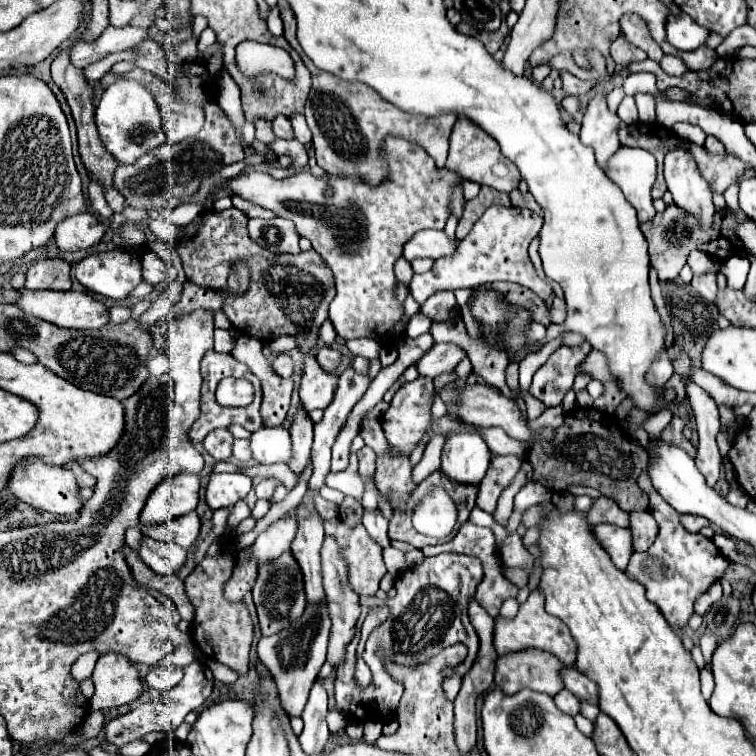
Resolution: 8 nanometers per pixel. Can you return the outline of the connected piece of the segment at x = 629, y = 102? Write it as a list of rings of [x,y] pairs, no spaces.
[[[624,97],[624,101],[618,107],[618,117],[630,125],[630,123],[638,123],[638,111],[636,111],[636,103],[634,97]]]

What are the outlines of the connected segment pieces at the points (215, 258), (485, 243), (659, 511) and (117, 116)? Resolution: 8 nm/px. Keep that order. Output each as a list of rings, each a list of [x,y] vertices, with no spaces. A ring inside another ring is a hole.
[[[230,207],[223,211],[206,210],[186,227],[180,229],[176,249],[182,259],[186,279],[226,295],[222,311],[230,323],[244,335],[262,339],[264,343],[274,341],[280,335],[292,333],[298,337],[298,347],[308,351],[318,339],[320,325],[328,319],[328,305],[334,299],[334,277],[322,257],[310,249],[296,255],[270,253],[258,247],[246,231],[248,217]],[[234,261],[246,261],[250,267],[250,287],[244,295],[232,295],[228,277]]]
[[[490,207],[472,227],[470,235],[458,243],[458,251],[454,257],[436,259],[432,269],[422,275],[414,275],[410,281],[410,293],[418,305],[424,305],[430,295],[436,291],[454,291],[454,289],[472,289],[492,281],[512,281],[522,287],[528,287],[538,297],[548,299],[552,295],[552,287],[538,279],[530,257],[528,245],[540,233],[542,219],[536,217],[530,209],[516,207]]]
[[[658,493],[650,495],[650,513],[660,525],[658,539],[646,553],[634,553],[626,567],[626,575],[646,587],[646,597],[652,601],[672,627],[684,627],[694,613],[694,601],[708,591],[708,587],[720,579],[728,567],[724,555],[716,549],[712,539],[700,533],[688,533],[680,525],[680,514],[676,513]]]
[[[120,77],[108,85],[96,107],[94,119],[104,147],[116,157],[118,163],[132,163],[166,141],[166,133],[162,129],[162,113],[158,113],[158,103],[154,101],[150,87],[128,77]]]

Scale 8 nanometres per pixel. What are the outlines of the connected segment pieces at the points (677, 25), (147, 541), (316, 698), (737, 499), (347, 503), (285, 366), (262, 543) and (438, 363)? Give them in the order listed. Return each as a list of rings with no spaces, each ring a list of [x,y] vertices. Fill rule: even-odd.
[[[686,13],[670,15],[666,21],[666,35],[668,41],[680,49],[680,51],[696,51],[700,47],[706,47],[710,31],[698,25],[692,17]]]
[[[150,537],[140,539],[138,555],[154,573],[160,575],[176,575],[186,561],[186,549],[174,543],[154,541]]]
[[[316,679],[310,689],[308,703],[302,711],[304,731],[298,737],[306,755],[316,755],[324,751],[324,745],[330,737],[330,731],[326,725],[326,711],[328,711],[328,697],[324,689],[324,681]]]
[[[734,482],[730,486],[726,497],[729,503],[740,508],[746,508],[749,498],[749,495],[738,485],[737,482]]]
[[[345,496],[339,511],[341,520],[350,527],[355,527],[363,516],[363,507],[351,496]]]
[[[280,353],[274,363],[272,363],[274,371],[280,375],[280,377],[290,377],[294,373],[294,363],[292,363],[292,357],[288,353]]]
[[[286,515],[278,519],[276,523],[268,525],[260,531],[258,539],[252,545],[252,551],[258,559],[258,563],[276,559],[282,551],[286,551],[296,535],[296,519],[292,515]]]
[[[436,343],[430,349],[430,353],[424,353],[424,357],[420,357],[420,361],[416,361],[418,375],[436,377],[444,371],[450,371],[460,363],[460,359],[464,355],[466,353],[460,347],[452,345],[452,343]]]

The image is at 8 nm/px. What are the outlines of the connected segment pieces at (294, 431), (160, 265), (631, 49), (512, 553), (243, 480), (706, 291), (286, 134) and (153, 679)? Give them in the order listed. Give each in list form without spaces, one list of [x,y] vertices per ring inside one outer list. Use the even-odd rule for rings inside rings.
[[[298,411],[296,413],[296,421],[290,427],[290,435],[292,435],[292,457],[288,461],[290,471],[300,477],[302,471],[308,467],[310,463],[310,445],[312,445],[312,421],[308,417],[306,411]]]
[[[146,249],[142,253],[141,263],[142,276],[145,281],[149,283],[160,283],[165,279],[168,265],[152,249]]]
[[[622,35],[612,43],[610,55],[618,67],[626,67],[632,61],[644,61],[646,59],[646,53],[642,49],[634,47],[632,43],[628,43]]]
[[[518,533],[506,535],[500,547],[500,555],[506,567],[526,567],[528,571],[532,571],[532,555],[528,553],[528,549],[524,549],[522,537]]]
[[[216,473],[210,475],[206,489],[206,503],[210,509],[232,507],[240,499],[246,499],[252,489],[252,479],[242,473]]]
[[[708,271],[708,273],[696,275],[692,279],[692,287],[700,297],[714,301],[716,299],[716,291],[718,291],[718,287],[716,287],[716,271]]]
[[[282,115],[274,117],[272,129],[274,129],[274,135],[276,135],[276,137],[292,139],[292,127],[290,127],[290,119],[288,119],[288,117],[282,117]]]
[[[156,667],[146,675],[146,683],[150,689],[158,689],[158,691],[168,691],[174,685],[178,685],[182,681],[182,669],[178,667]]]

